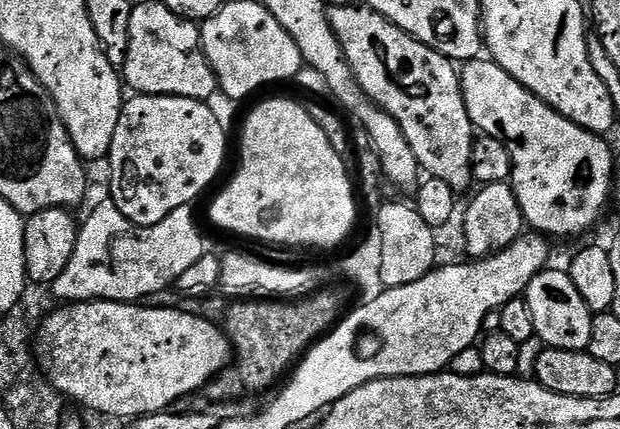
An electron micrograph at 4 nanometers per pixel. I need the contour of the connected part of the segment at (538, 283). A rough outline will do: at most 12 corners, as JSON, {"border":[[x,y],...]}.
{"border":[[548,267],[527,285],[535,336],[589,347],[591,309],[570,272]]}

